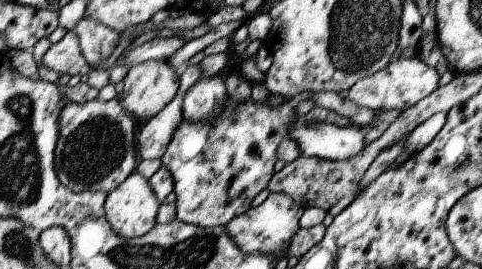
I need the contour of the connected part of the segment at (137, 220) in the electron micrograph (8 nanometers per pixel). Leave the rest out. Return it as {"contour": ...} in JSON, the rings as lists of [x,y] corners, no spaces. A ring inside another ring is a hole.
{"contour":[[[130,174],[117,189],[109,192],[106,198],[106,219],[111,230],[121,238],[139,238],[149,233],[158,224],[158,210],[161,208],[158,196],[154,193],[150,180],[141,174]]]}

